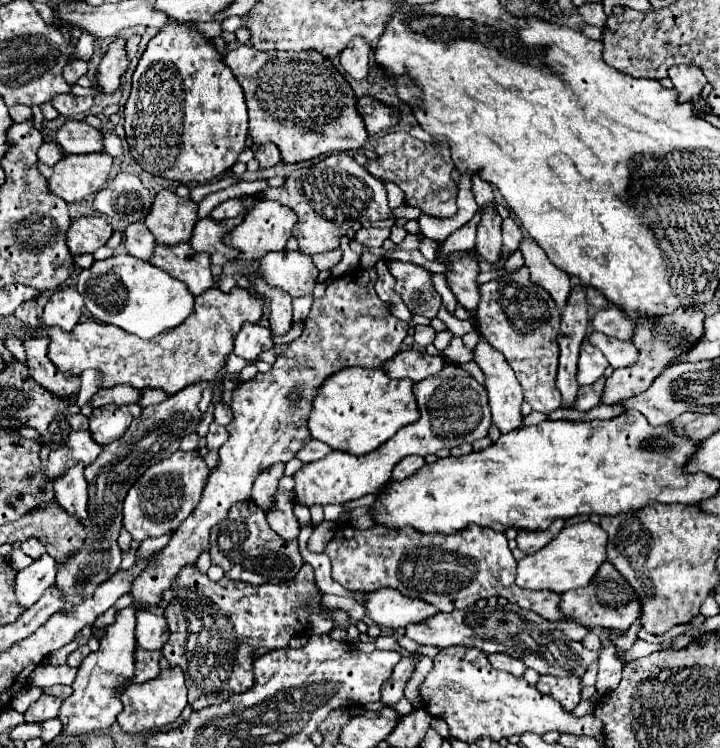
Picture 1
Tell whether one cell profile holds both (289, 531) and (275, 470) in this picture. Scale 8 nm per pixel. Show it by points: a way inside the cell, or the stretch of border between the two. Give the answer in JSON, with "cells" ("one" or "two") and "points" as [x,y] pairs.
{"cells":"two","points":[[267,514],[270,513],[270,511],[273,511],[273,508],[275,506],[275,492],[279,490]]}

